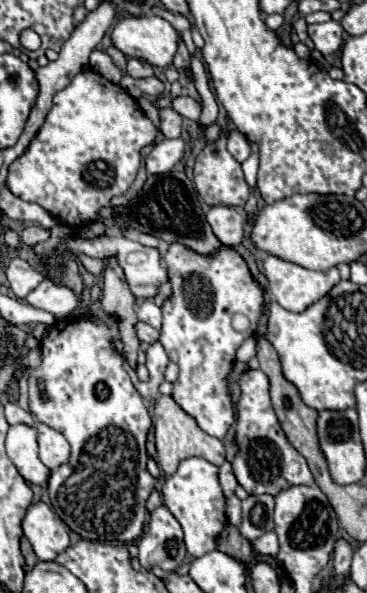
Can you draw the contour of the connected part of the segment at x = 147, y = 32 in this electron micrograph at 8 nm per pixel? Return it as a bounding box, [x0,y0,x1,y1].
[112,16,178,68]

